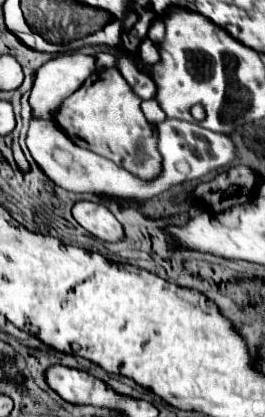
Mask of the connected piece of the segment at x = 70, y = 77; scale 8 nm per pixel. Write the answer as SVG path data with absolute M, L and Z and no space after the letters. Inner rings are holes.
M64 54L58 56L50 62L46 62L34 78L34 86L32 86L32 94L30 94L30 106L32 106L32 114L38 114L38 118L50 118L50 122L54 122L54 110L58 110L58 106L70 96L74 94L74 90L78 90L78 86L82 86L82 82L86 82L86 78L90 78L90 74L94 74L96 70L96 58L88 56L88 54Z

